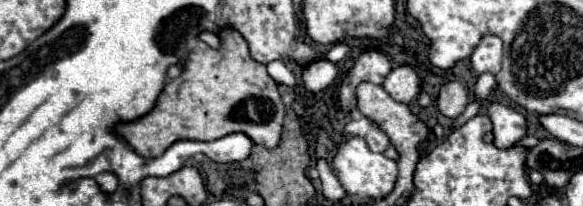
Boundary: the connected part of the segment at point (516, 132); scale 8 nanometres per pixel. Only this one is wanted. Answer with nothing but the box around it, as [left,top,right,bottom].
[487,102,527,148]

